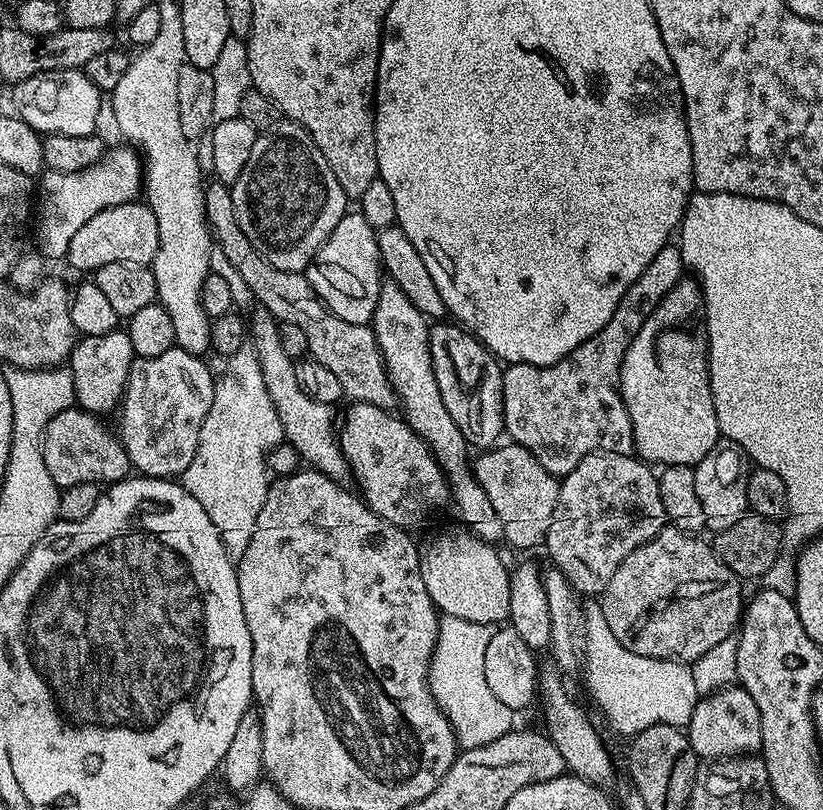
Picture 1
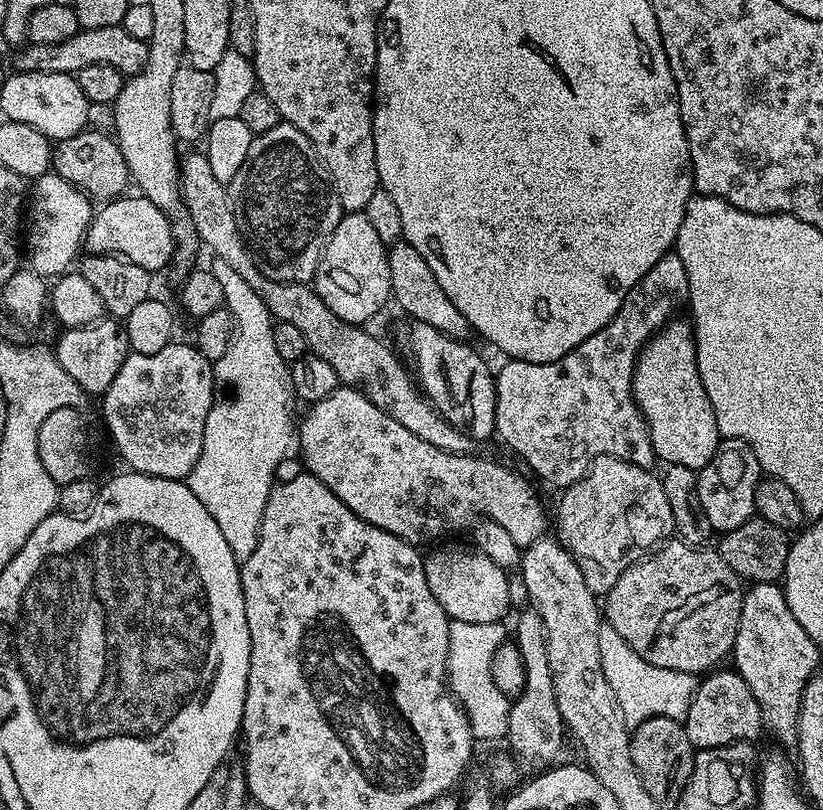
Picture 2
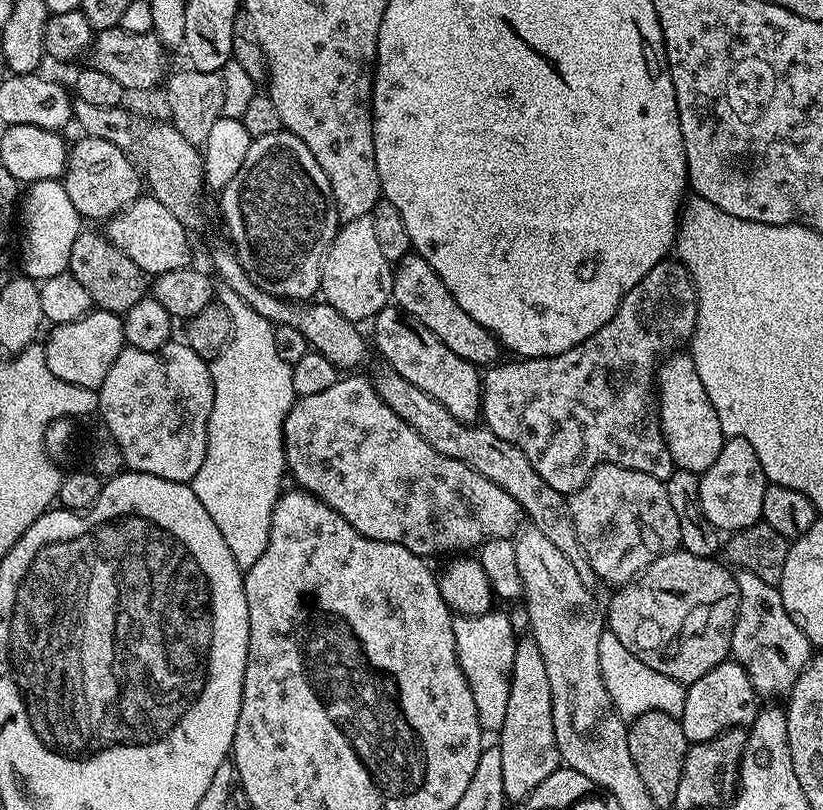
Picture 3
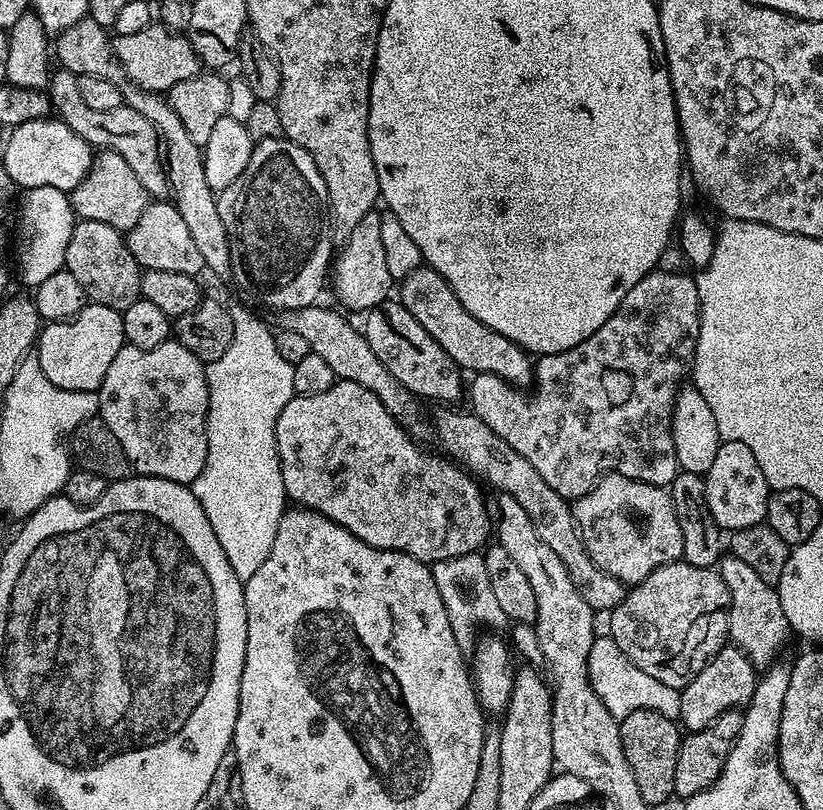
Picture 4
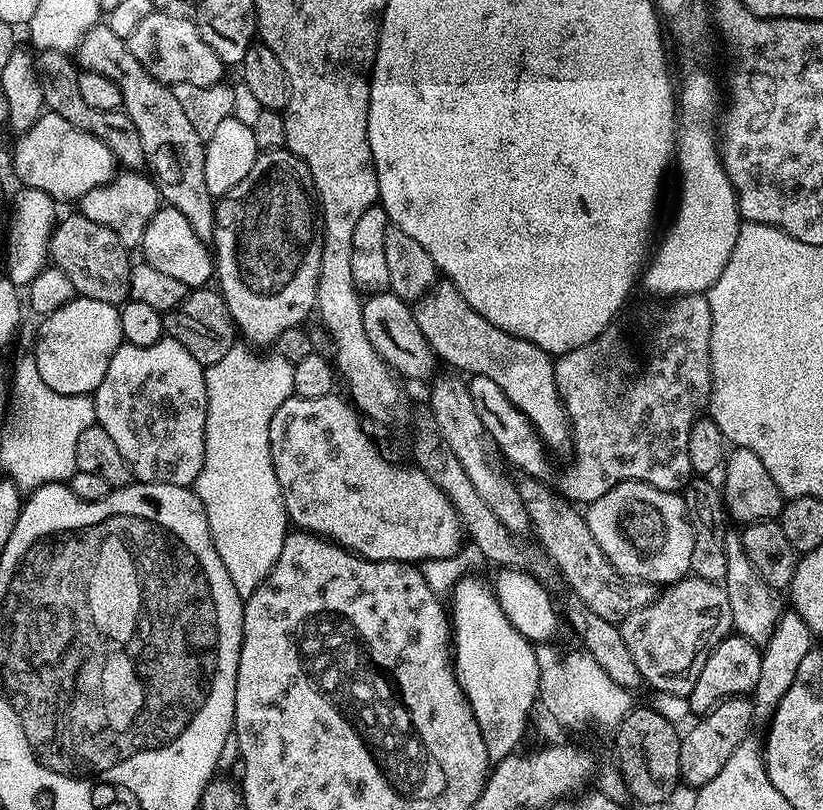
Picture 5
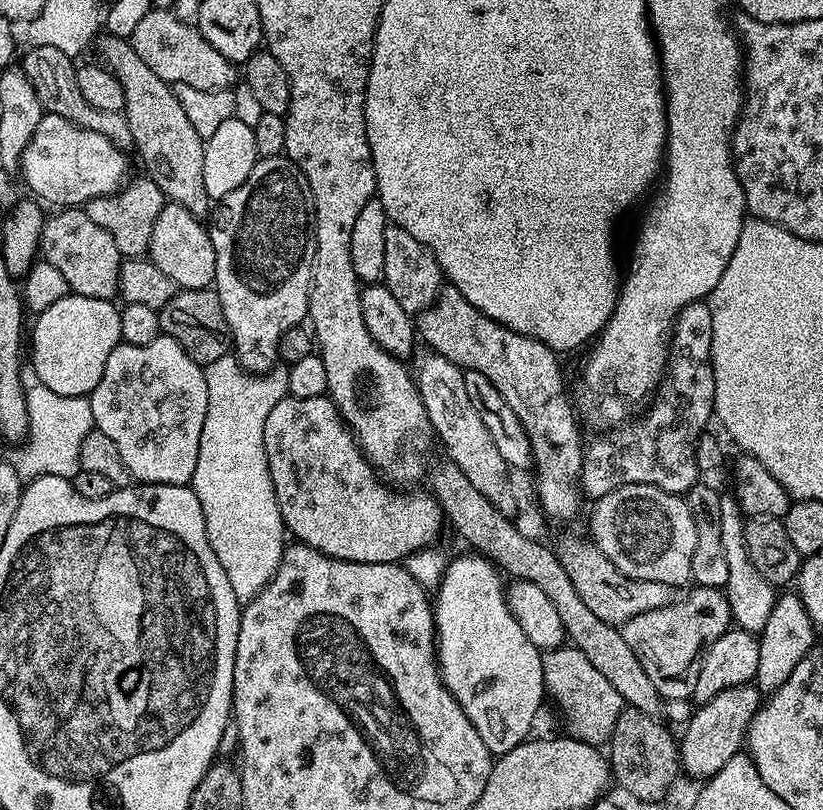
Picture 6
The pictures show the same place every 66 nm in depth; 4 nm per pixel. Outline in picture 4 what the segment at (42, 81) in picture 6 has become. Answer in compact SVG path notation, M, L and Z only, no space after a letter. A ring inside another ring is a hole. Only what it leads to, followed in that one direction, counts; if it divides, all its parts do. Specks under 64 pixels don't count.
M56 70L51 73L50 83L46 89L54 109L55 115L64 121L78 138L82 138L90 145L100 150L107 150L114 154L122 154L130 170L138 174L138 182L148 191L149 197L164 198L169 195L168 178L162 155L162 141L160 133L150 122L150 118L142 118L138 110L122 106L118 110L94 110L86 106L82 93L78 90L76 75L72 72Z

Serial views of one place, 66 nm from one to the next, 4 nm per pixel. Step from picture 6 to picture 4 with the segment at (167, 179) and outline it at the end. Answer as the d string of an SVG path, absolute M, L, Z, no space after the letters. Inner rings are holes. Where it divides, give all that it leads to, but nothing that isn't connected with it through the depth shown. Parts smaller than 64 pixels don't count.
M85 18L74 22L74 26L59 33L54 40L54 60L61 69L72 72L76 76L97 76L106 78L106 82L114 82L124 95L124 104L138 110L142 118L150 118L150 122L160 133L162 155L168 178L171 203L176 205L178 214L186 221L186 227L198 246L198 254L202 254L205 269L216 276L231 277L232 259L230 258L230 242L226 238L226 226L222 226L222 214L218 214L216 205L218 196L206 182L204 154L201 145L195 144L186 134L186 126L182 126L182 118L174 114L167 99L161 93L147 92L128 79L126 70L122 70L116 51L112 48L113 37L109 29L98 22Z

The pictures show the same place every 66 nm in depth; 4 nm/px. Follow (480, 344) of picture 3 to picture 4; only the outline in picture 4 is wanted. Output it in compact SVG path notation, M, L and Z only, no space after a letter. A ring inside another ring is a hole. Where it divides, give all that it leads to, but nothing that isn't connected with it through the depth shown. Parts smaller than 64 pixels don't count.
M427 266L416 268L405 280L399 281L398 299L410 314L414 314L414 318L418 318L418 322L422 322L422 330L426 330L426 334L430 334L430 338L434 338L434 342L438 342L438 346L442 346L442 350L446 350L465 373L489 372L521 390L533 383L533 357L510 342L510 338L502 338L502 334L490 330L490 326L482 326L482 322L458 302L458 294L450 290L442 274Z

